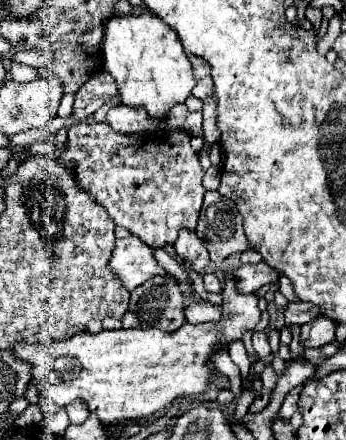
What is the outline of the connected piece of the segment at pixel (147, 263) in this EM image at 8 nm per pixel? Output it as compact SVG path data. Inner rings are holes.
M126 236L116 240L110 266L118 274L122 286L130 292L156 274L168 276L156 262L154 250L148 244L144 244L138 236Z

